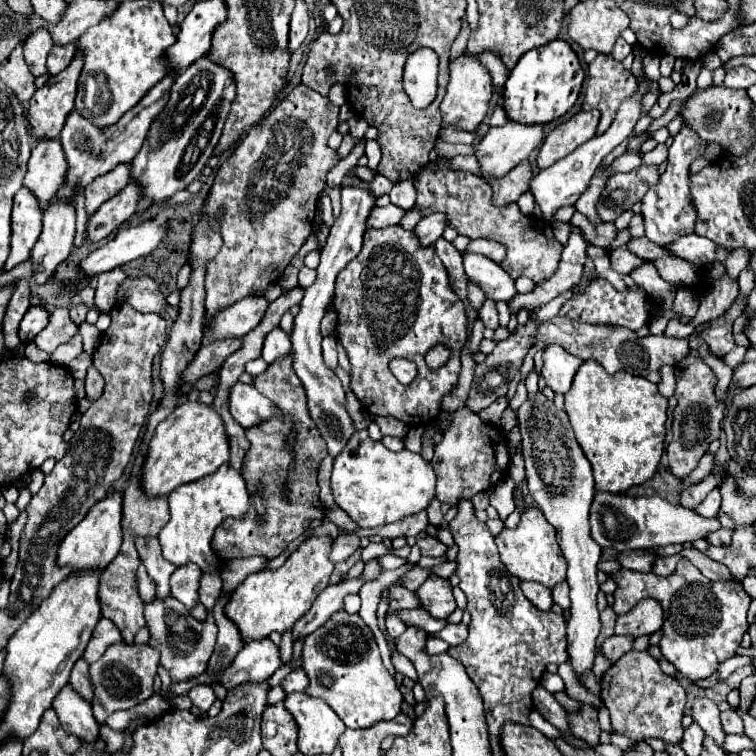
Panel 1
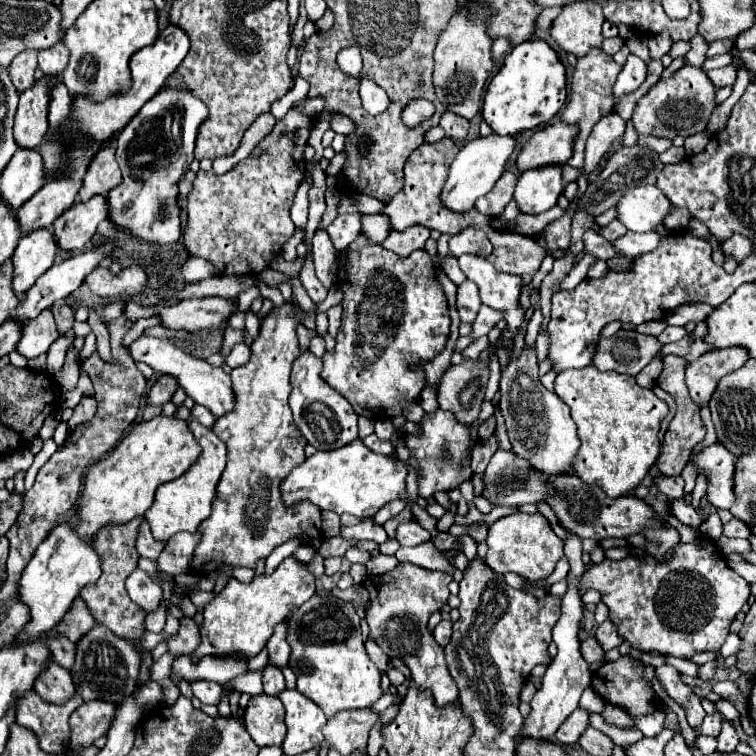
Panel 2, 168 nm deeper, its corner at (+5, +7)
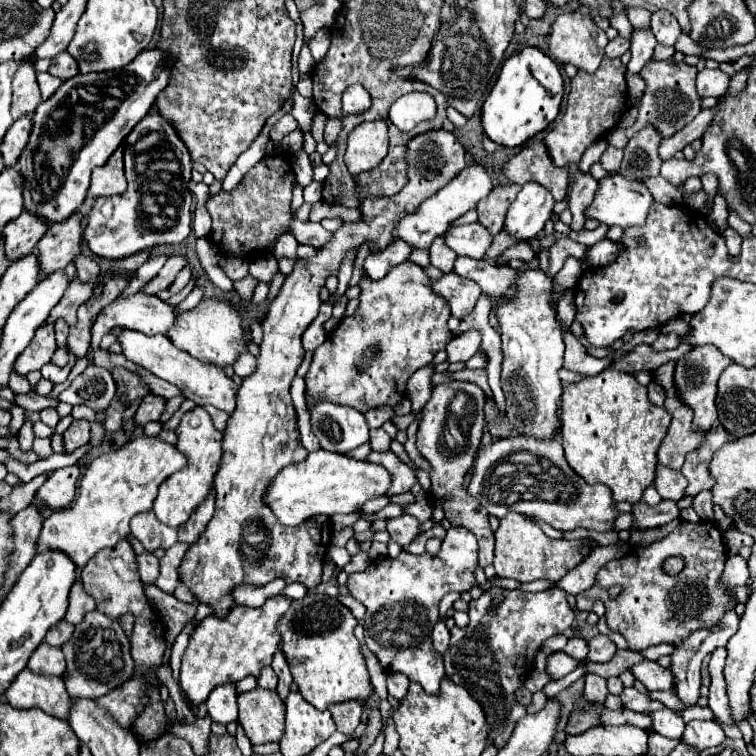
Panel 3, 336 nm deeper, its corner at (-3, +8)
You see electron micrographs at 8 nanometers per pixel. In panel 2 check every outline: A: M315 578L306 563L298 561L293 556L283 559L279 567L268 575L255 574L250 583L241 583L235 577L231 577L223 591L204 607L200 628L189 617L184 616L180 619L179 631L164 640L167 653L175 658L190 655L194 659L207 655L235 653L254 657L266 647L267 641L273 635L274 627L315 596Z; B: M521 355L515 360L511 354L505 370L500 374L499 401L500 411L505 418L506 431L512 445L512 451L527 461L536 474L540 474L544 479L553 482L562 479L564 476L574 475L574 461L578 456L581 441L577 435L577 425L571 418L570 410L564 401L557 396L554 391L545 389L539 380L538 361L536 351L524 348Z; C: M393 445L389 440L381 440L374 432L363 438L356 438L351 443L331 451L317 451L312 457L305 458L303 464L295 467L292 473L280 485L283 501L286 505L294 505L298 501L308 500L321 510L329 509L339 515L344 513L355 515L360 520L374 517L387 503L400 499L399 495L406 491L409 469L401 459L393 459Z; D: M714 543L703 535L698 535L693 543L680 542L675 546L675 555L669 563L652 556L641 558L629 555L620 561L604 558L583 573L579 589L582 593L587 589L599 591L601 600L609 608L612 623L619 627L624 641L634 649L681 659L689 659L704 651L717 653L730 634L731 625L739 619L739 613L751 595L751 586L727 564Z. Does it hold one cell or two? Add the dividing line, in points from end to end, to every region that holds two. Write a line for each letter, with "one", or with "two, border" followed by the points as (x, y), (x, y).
A: two, border (200, 628), (199, 644), (191, 655)
B: one
C: two, border (362, 440), (372, 450), (390, 455)
D: one

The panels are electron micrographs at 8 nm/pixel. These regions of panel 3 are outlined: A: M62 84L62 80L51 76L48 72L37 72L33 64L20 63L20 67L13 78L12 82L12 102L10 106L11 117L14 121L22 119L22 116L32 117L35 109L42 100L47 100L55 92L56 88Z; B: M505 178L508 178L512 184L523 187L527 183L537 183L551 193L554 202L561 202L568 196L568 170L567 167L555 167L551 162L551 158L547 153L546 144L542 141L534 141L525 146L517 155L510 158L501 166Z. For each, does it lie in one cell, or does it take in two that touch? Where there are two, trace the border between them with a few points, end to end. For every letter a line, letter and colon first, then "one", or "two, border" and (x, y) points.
A: two, border (36, 71), (34, 73), (36, 84), (43, 99)
B: one

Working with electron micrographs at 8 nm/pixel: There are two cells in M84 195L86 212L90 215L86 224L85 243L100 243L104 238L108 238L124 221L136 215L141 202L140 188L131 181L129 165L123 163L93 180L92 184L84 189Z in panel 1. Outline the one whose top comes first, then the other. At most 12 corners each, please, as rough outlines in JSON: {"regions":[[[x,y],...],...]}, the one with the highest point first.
{"regions":[[[123,163],[84,189],[87,214],[131,182]],[[129,183],[86,224],[85,243],[100,243],[136,215],[140,188]]]}

